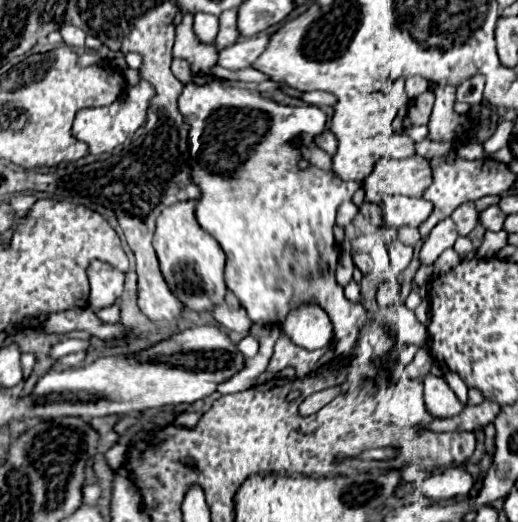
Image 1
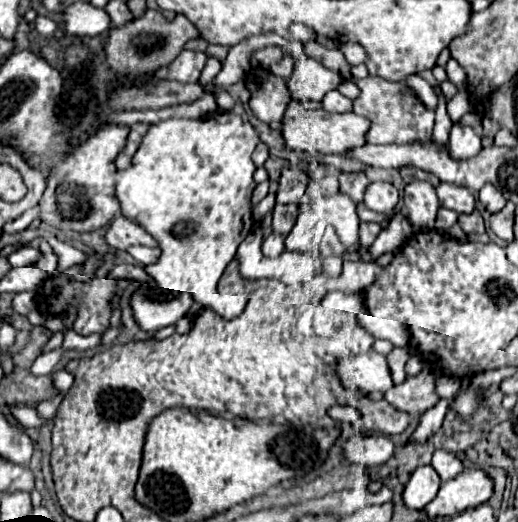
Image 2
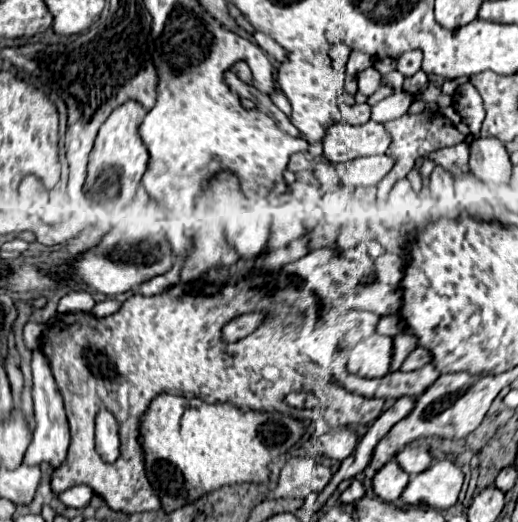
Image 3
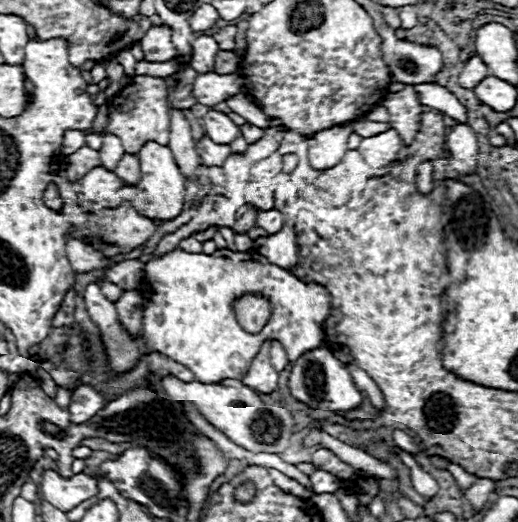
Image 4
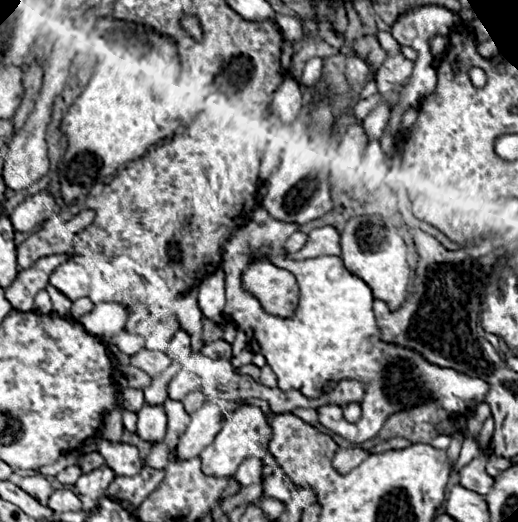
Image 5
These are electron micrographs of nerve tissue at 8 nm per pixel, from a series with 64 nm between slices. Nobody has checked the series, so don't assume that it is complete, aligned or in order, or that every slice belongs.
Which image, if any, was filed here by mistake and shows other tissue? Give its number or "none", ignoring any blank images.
none

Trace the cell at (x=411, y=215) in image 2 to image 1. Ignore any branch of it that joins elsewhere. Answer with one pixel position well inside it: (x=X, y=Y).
(x=492, y=219)

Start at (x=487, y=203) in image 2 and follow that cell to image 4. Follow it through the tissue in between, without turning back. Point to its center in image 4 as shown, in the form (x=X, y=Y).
(x=204, y=17)

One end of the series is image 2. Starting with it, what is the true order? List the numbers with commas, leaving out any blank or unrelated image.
2, 4, 5, 3, 1

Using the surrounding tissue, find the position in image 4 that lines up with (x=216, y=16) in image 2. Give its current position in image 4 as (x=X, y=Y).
(x=47, y=283)

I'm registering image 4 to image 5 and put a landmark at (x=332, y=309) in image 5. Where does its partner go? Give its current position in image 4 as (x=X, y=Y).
(x=206, y=336)

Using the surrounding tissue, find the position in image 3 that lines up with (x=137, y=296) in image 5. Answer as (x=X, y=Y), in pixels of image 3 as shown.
(x=337, y=300)

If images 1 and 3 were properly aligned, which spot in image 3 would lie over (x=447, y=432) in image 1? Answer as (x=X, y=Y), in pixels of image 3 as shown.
(x=358, y=395)

